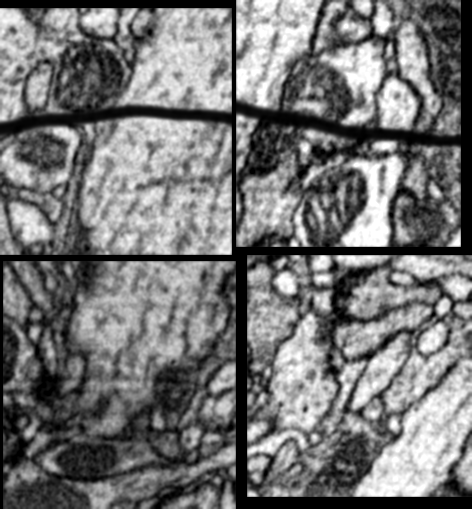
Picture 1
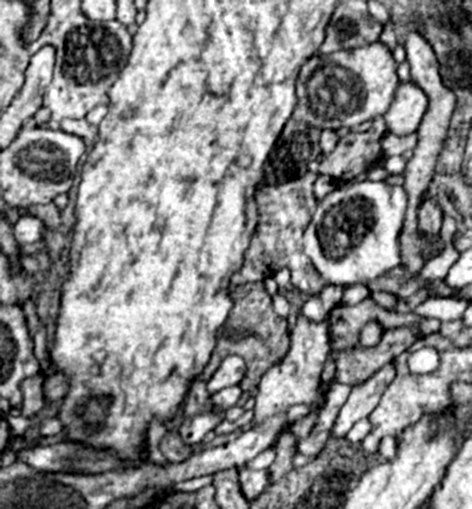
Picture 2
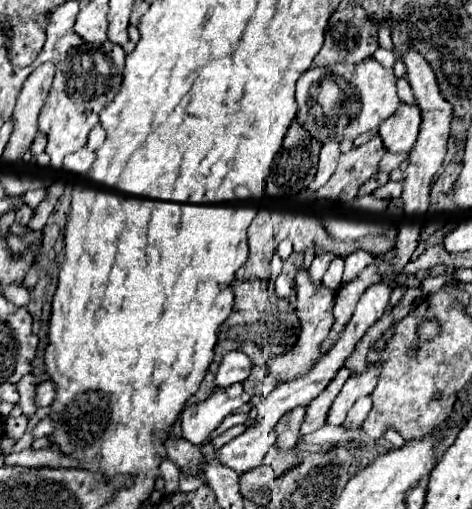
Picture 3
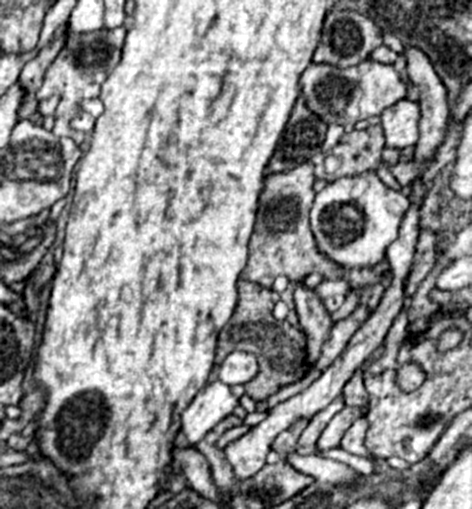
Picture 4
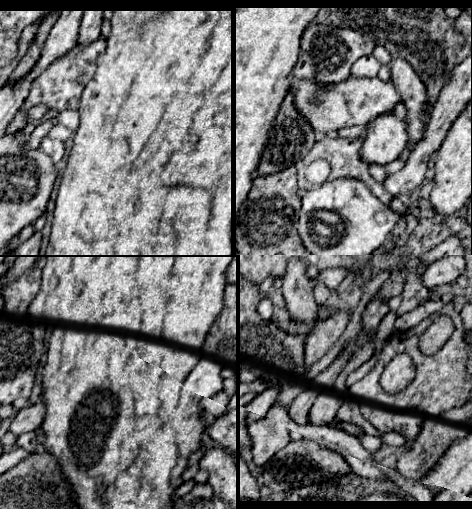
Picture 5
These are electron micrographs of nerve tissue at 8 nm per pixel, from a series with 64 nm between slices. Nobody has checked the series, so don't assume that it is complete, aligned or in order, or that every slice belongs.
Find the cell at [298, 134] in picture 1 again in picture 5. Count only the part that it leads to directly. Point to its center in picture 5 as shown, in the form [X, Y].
[291, 138]

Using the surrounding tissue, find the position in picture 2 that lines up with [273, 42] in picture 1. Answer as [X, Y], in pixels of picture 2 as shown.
[285, 35]

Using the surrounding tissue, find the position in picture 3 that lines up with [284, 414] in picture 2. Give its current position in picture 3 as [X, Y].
[286, 394]

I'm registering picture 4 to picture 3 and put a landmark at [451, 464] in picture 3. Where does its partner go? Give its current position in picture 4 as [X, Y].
[450, 481]

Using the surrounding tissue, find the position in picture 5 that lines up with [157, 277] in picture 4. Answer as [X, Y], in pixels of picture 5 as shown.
[141, 289]

